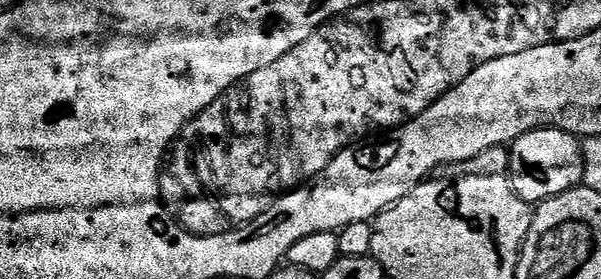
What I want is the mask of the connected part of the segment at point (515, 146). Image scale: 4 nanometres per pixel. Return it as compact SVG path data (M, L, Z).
M555 128L526 132L511 143L508 175L512 177L512 187L516 195L529 204L539 204L572 190L584 180L584 147L581 139Z

